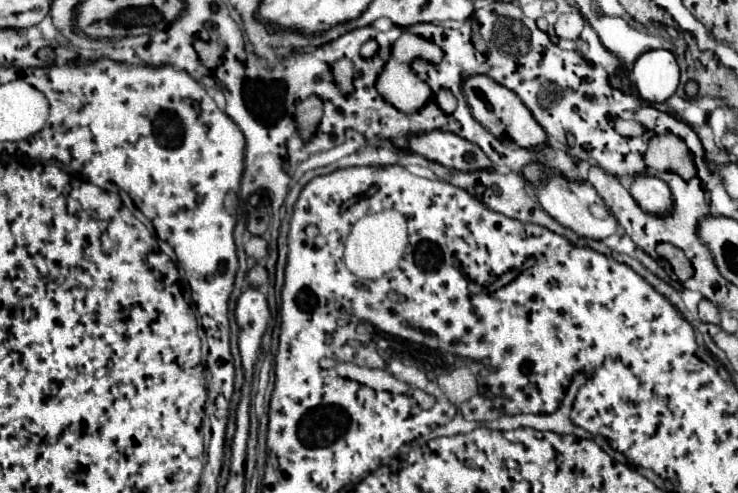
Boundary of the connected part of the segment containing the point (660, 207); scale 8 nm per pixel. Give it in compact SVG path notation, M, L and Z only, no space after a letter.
M633 176L629 192L635 202L649 214L663 214L671 208L669 186L657 176Z

